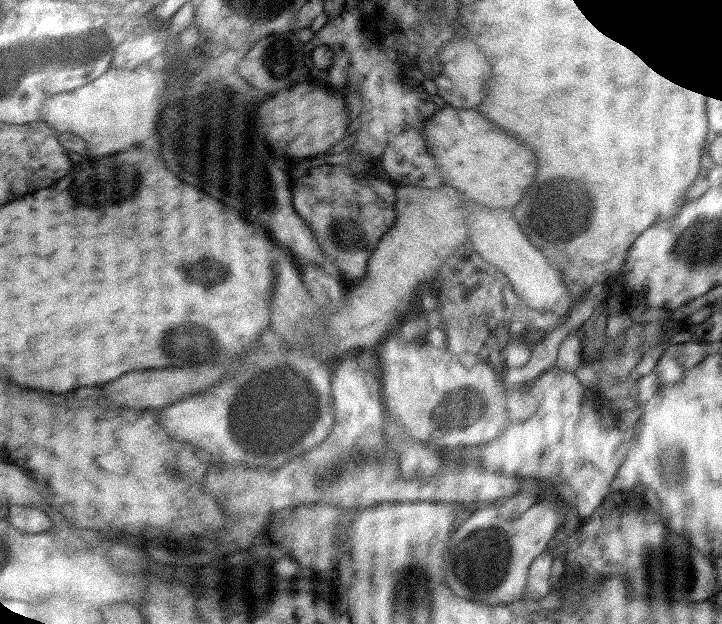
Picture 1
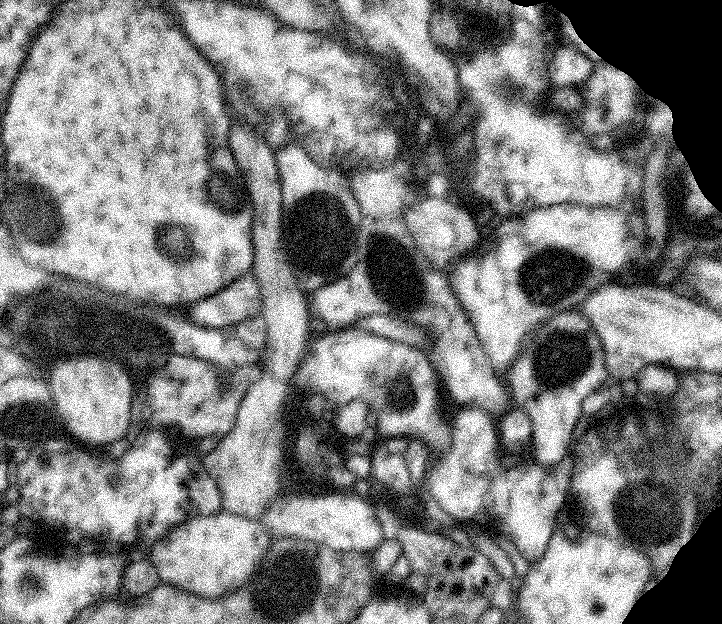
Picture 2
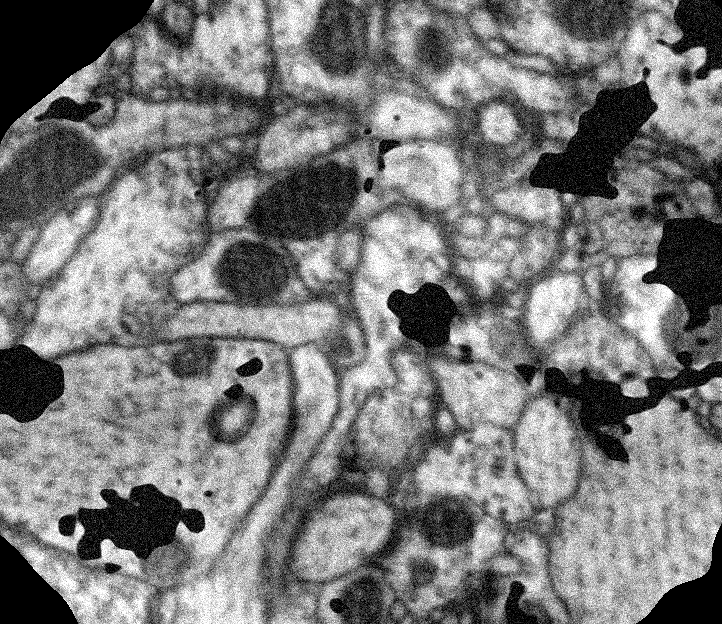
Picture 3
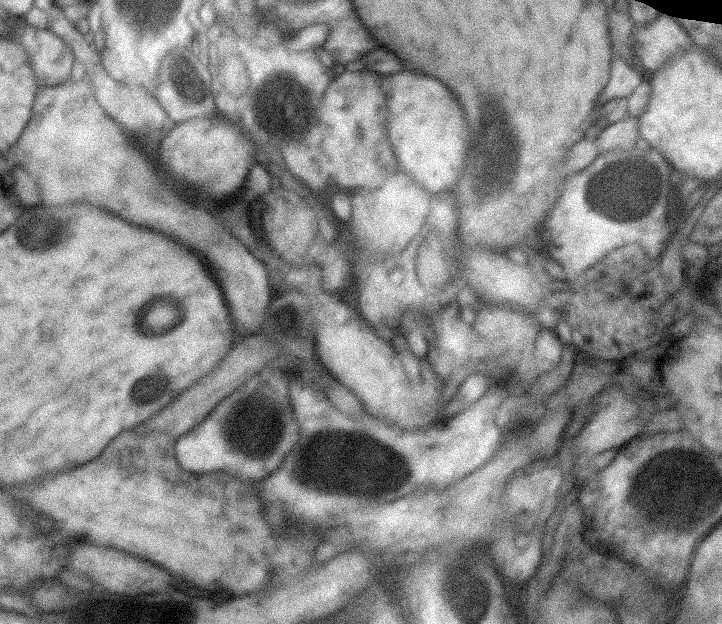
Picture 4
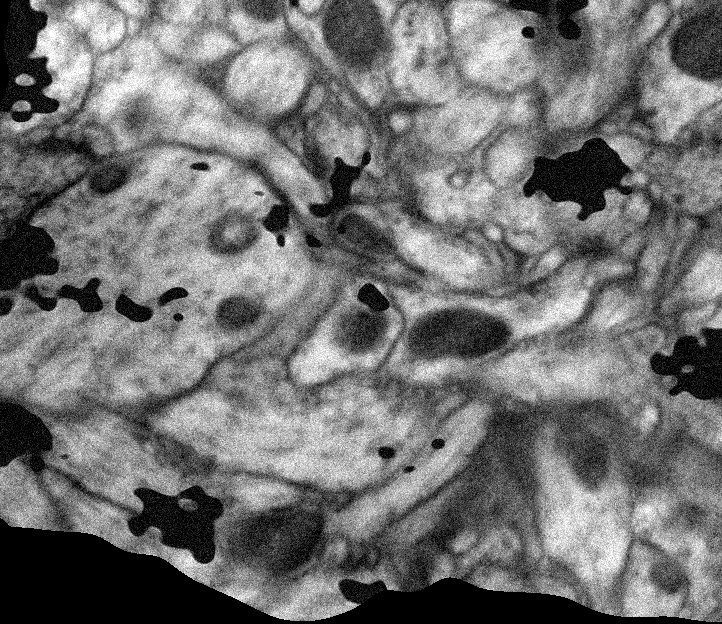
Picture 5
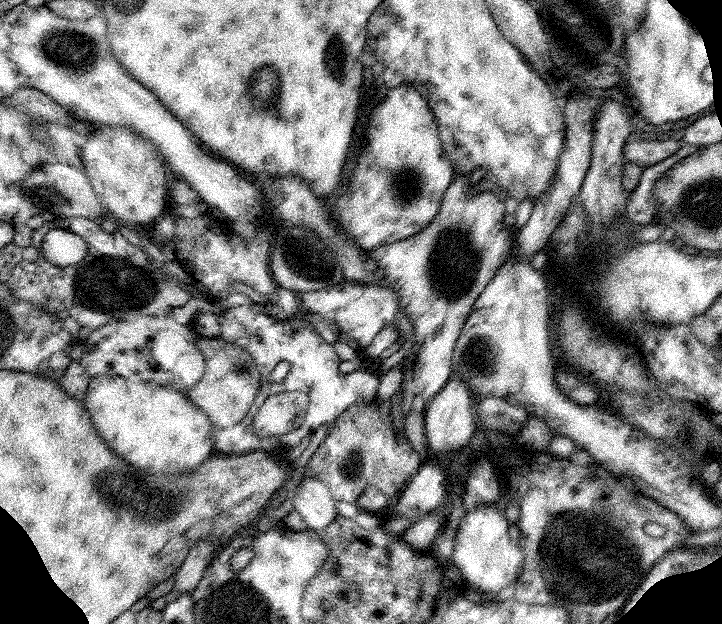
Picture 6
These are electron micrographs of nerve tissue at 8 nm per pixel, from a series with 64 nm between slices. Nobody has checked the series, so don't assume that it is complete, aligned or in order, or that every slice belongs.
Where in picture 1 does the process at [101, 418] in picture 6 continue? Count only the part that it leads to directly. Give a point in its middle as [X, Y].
[485, 165]

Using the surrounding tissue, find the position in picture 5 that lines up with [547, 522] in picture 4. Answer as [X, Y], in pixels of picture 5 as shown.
[661, 379]

